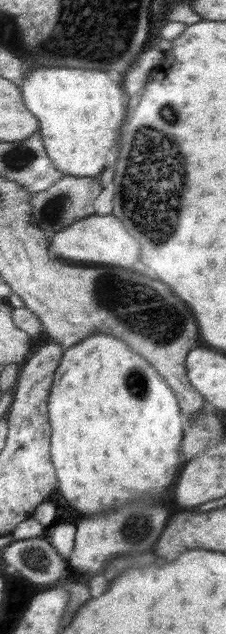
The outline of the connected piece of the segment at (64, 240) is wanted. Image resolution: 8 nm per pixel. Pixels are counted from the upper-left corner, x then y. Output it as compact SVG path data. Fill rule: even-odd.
M112 214L91 215L70 224L67 228L55 231L49 246L55 250L55 258L68 258L77 262L95 262L98 265L116 265L127 269L141 268L139 265L139 242L125 230L125 226Z

